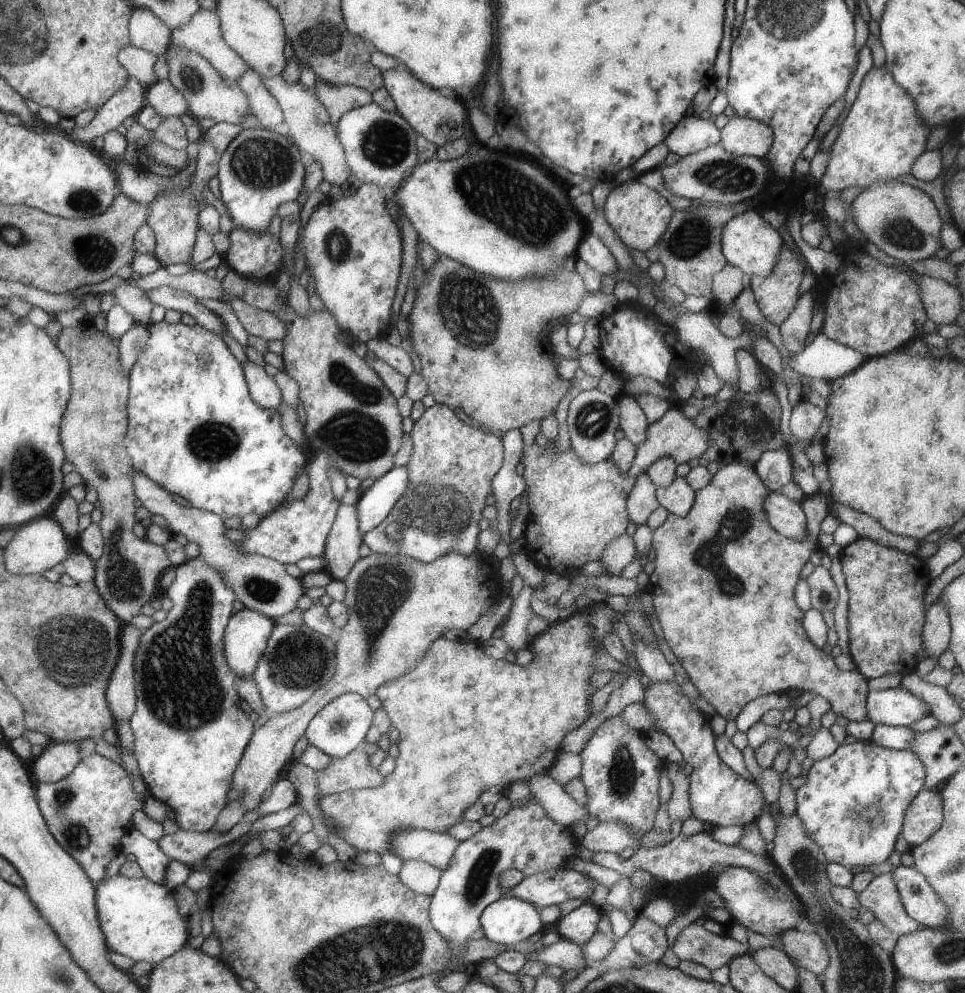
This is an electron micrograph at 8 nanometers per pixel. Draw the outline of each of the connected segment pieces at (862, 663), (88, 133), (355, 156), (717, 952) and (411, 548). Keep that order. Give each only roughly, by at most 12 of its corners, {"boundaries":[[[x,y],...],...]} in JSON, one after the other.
{"boundaries":[[[859,537],[838,557],[867,681],[928,657],[927,562]],[[134,76],[76,136],[92,144],[128,126],[146,106],[147,88]],[[372,102],[336,132],[360,182],[399,187],[419,134]],[[686,926],[671,948],[711,971],[751,951],[732,937]],[[436,403],[409,487],[362,538],[430,564],[476,552],[496,434]]]}

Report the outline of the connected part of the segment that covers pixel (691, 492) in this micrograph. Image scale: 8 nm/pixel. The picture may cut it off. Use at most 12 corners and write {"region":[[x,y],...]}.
{"region":[[679,477],[658,487],[661,507],[669,514],[689,515],[697,490]]}

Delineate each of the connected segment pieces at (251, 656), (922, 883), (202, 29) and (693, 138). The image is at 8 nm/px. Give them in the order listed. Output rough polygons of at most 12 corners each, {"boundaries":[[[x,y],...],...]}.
{"boundaries":[[[238,610],[225,629],[225,656],[251,678],[276,622]],[[916,869],[892,872],[920,926],[947,927],[948,905]],[[200,8],[171,42],[201,53],[226,84],[250,70],[216,12]],[[687,115],[663,140],[685,157],[721,142],[706,115]]]}

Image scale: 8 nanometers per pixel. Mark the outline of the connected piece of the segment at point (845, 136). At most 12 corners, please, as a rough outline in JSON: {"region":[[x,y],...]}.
{"region":[[873,65],[820,182],[866,188],[912,172],[930,131]]}

